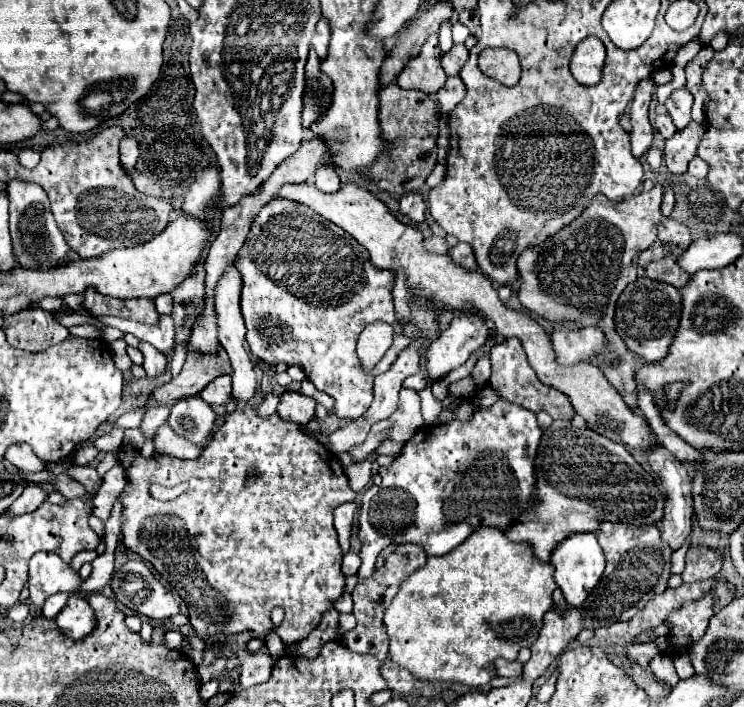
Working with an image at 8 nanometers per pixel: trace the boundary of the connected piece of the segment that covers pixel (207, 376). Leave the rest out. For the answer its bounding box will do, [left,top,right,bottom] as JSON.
[152,347,230,405]

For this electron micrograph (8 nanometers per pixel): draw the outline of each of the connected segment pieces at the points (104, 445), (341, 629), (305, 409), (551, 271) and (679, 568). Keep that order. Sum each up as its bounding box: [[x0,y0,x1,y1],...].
[[95,429,124,452],[338,613,356,641],[278,391,316,425],[518,185,664,415],[672,541,690,575]]

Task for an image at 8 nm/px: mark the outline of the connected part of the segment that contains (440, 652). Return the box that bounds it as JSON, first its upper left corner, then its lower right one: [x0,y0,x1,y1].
[384,527,556,689]

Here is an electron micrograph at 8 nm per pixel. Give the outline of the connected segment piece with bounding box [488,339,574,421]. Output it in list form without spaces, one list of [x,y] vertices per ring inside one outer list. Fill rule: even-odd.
[[[506,339],[504,343],[494,345],[490,351],[490,363],[492,363],[492,375],[490,375],[488,383],[498,393],[498,397],[502,397],[506,401],[514,401],[534,413],[546,411],[548,415],[552,415],[552,419],[570,421],[574,417],[574,407],[572,407],[570,399],[566,399],[566,395],[562,395],[558,389],[544,385],[534,375],[534,369],[530,367],[526,353],[522,351],[522,343],[518,343],[518,339]]]

